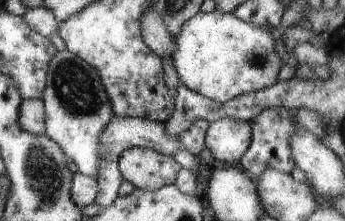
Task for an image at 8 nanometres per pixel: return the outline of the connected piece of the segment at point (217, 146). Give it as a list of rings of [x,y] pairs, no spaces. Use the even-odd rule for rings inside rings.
[[[214,119],[209,122],[205,134],[205,146],[216,163],[224,166],[236,165],[248,150],[252,140],[251,124],[236,119]]]

